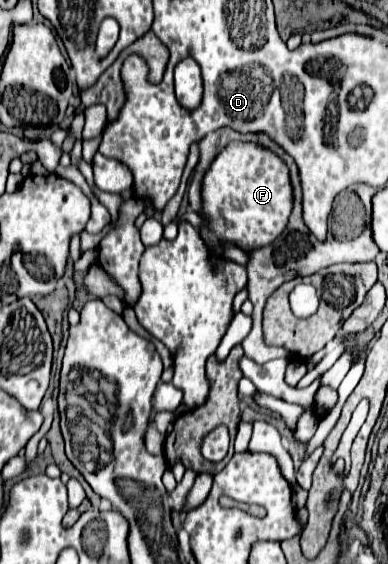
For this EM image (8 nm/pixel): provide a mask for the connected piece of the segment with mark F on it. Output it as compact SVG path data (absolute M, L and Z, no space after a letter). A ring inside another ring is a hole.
M230 142L230 146L224 146L220 154L212 160L208 170L202 178L202 210L200 210L200 236L204 244L210 248L210 252L216 258L224 258L222 246L232 244L244 252L256 250L258 246L272 244L288 226L288 218L294 208L294 190L290 182L290 170L286 162L272 152L270 148L256 144L256 142Z

